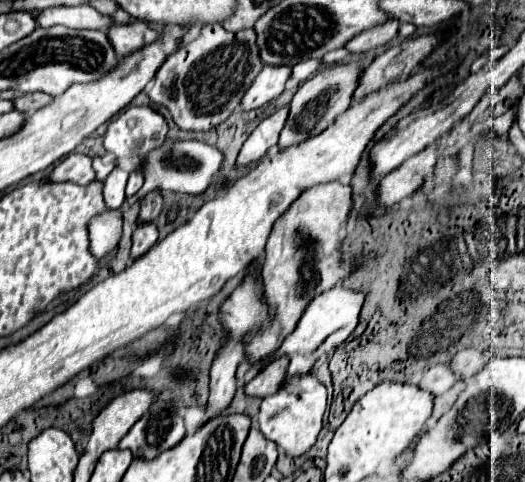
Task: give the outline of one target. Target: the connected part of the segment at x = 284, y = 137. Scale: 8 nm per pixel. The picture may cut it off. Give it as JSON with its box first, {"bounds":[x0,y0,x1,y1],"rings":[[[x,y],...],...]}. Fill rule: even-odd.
{"bounds":[279,62,365,150],"rings":[[[351,62],[351,64],[335,64],[333,68],[325,66],[319,72],[315,72],[311,78],[305,80],[305,84],[295,92],[293,100],[291,100],[291,112],[287,116],[285,128],[281,130],[279,136],[279,150],[293,146],[293,144],[301,144],[317,134],[321,134],[325,128],[329,128],[329,124],[333,124],[333,120],[343,114],[351,100],[353,100],[353,90],[357,86],[359,74],[363,70],[365,62]]]}

